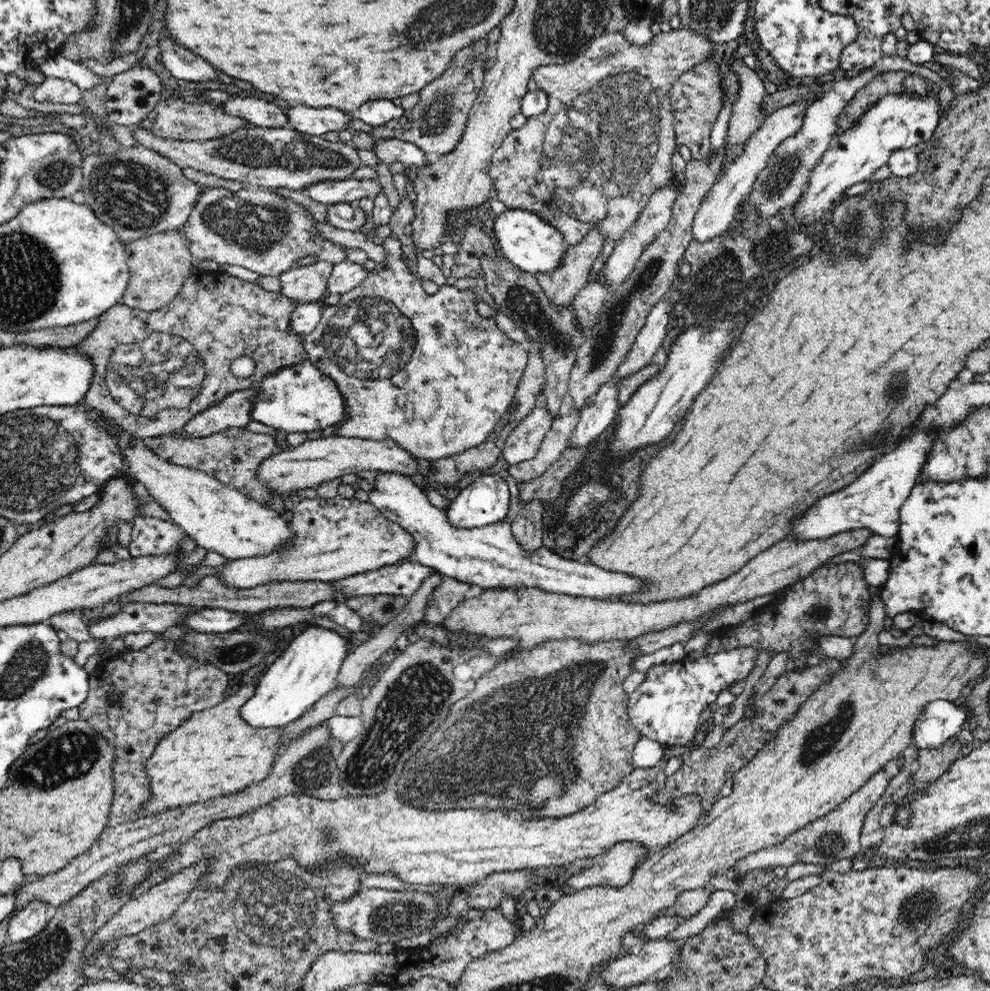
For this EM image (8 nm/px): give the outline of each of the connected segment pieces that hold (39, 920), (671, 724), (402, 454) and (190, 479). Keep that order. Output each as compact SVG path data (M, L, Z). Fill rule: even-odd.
M34 900L10 918L7 930L8 942L23 942L42 932L48 922L46 907L47 904Z
M734 648L730 652L703 655L696 660L686 657L673 663L663 663L649 668L643 681L629 694L629 719L632 726L646 738L651 738L666 748L686 747L694 740L700 724L700 712L716 702L722 690L729 690L738 682L745 682L756 666L758 650Z
M331 435L321 439L306 440L298 446L282 450L266 460L258 468L258 479L282 495L285 501L299 488L316 488L320 483L356 474L361 470L400 472L412 475L417 472L418 461L406 449L392 439L363 439Z
M102 415L106 431L118 439L129 470L137 482L142 482L152 498L170 515L170 520L186 531L198 546L218 552L226 560L268 556L280 550L294 531L284 513L252 500L238 489L216 480L205 472L176 466L162 460L145 447L144 440L125 432L113 420ZM126 434L126 437L124 437Z

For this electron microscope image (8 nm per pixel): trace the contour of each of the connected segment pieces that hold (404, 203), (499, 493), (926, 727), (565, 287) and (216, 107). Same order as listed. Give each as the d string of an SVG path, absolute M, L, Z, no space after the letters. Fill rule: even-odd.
M405 198L399 203L398 208L393 211L390 222L384 224L384 226L377 227L374 230L374 235L377 236L378 241L385 239L387 236L394 235L411 254L422 256L422 252L419 252L418 249L416 250L412 237L404 234L406 225L412 224L414 218L415 206L413 206L409 198Z
M503 470L493 475L476 475L470 485L463 488L446 510L450 525L456 528L480 528L493 522L503 521L510 508L510 490Z
M949 700L928 703L916 719L912 740L919 751L938 749L966 727L970 714Z
M590 229L582 242L566 246L562 265L558 269L534 276L554 305L569 305L577 292L588 284L594 260L600 256L604 240L606 237L598 229Z
M172 97L160 100L154 110L137 126L162 139L196 142L225 138L238 130L253 128L252 123L226 113L220 103L202 98L198 102L185 102L183 99L173 99Z

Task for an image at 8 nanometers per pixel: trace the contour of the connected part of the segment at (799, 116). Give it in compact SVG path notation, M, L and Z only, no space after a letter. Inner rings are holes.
M812 97L809 99L800 99L766 116L761 124L762 128L754 133L754 136L746 142L744 152L726 166L724 174L717 178L711 190L707 193L706 199L700 206L696 216L694 216L692 238L698 242L704 242L705 240L710 240L715 236L724 234L729 229L740 205L751 194L753 190L752 186L754 186L754 182L758 179L759 173L764 168L767 168L767 161L782 145L782 142L789 137L795 136L802 129L804 112L806 112L806 108L814 101Z

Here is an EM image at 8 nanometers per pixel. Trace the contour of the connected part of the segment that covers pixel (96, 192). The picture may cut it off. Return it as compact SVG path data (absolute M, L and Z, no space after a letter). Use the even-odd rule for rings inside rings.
M140 144L133 148L122 148L122 151L116 154L99 152L92 156L84 156L82 171L81 191L86 196L86 207L104 224L110 226L124 245L156 233L180 229L194 211L199 197L205 192L204 187L188 180L174 162Z

